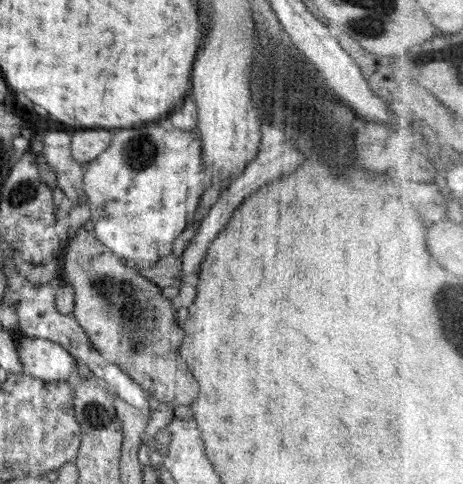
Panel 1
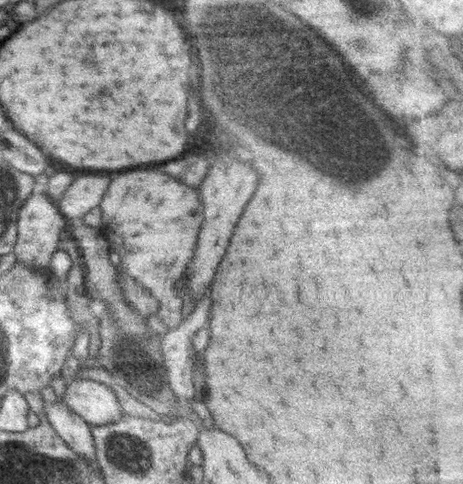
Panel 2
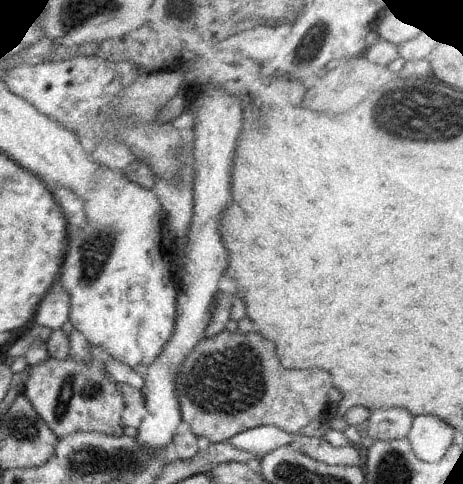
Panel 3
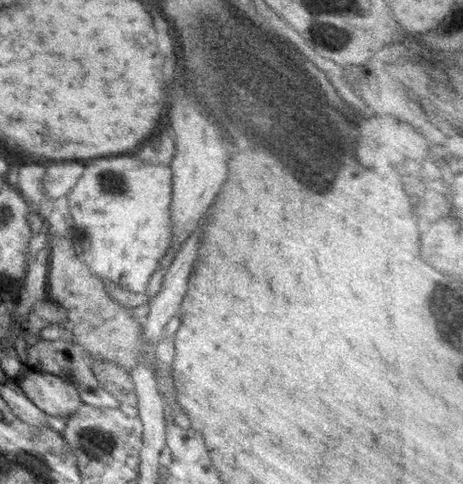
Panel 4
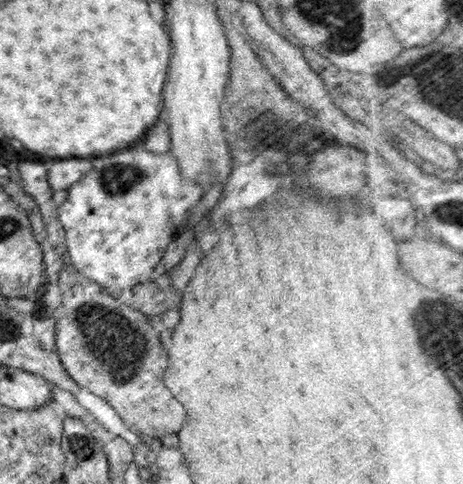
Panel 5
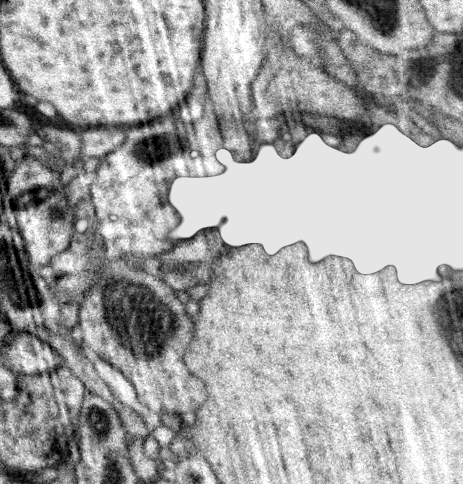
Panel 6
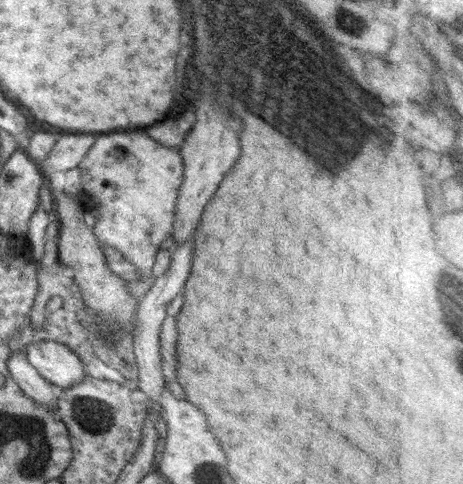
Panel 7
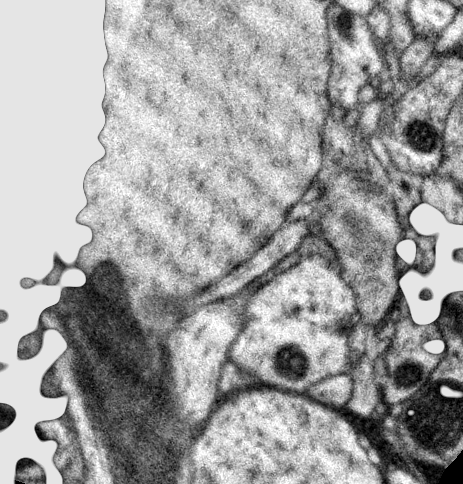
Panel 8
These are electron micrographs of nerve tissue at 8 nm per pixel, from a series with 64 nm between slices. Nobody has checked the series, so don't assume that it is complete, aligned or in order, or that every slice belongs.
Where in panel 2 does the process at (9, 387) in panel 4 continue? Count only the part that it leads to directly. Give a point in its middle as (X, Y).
(69, 425)

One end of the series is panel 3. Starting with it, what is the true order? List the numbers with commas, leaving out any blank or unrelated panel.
3, 6, 5, 1, 8, 4, 7, 2

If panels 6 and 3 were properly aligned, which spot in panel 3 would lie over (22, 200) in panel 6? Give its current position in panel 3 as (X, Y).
(58, 412)

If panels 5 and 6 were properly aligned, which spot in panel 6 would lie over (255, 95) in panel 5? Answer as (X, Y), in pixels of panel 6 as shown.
(287, 74)

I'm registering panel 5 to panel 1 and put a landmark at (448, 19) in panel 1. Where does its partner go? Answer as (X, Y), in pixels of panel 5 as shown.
(413, 33)

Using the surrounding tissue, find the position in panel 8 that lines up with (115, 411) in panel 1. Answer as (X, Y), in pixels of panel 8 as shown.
(402, 132)

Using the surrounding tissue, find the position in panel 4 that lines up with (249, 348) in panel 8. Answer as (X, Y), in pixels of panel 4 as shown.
(161, 178)

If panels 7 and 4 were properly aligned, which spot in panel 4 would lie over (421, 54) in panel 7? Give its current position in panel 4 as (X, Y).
(398, 62)

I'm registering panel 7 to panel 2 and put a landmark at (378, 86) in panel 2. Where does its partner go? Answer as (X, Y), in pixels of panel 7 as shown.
(361, 63)

